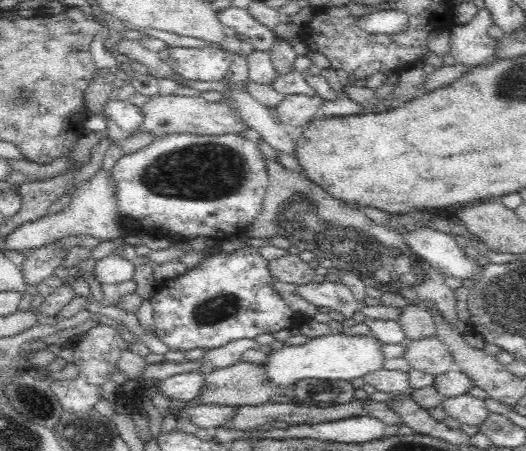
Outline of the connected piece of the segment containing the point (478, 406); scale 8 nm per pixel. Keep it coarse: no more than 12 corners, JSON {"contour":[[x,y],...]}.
{"contour":[[471,394],[444,398],[447,417],[476,427],[487,419],[484,400]]}

